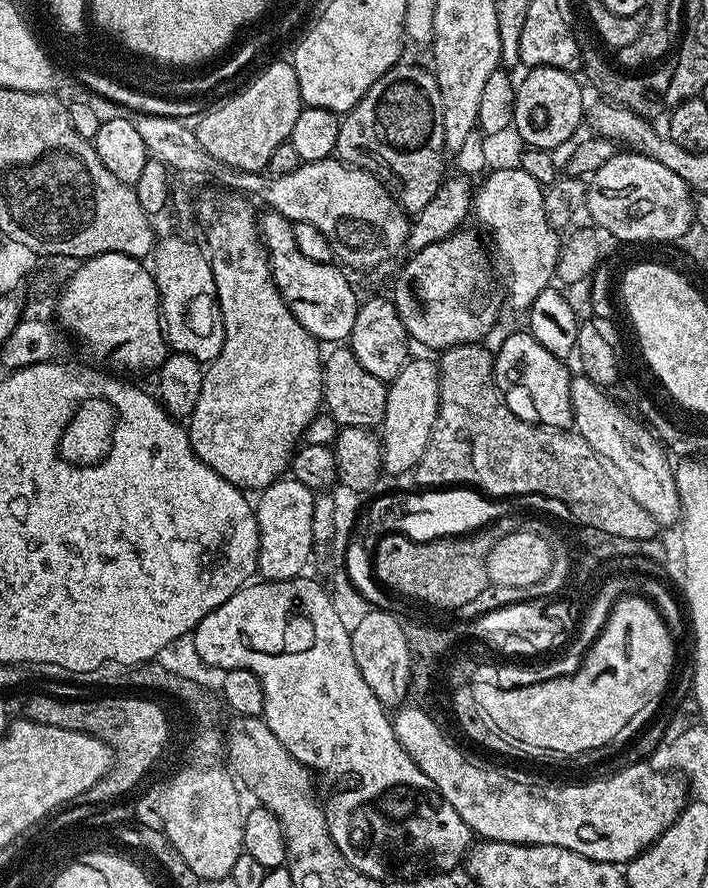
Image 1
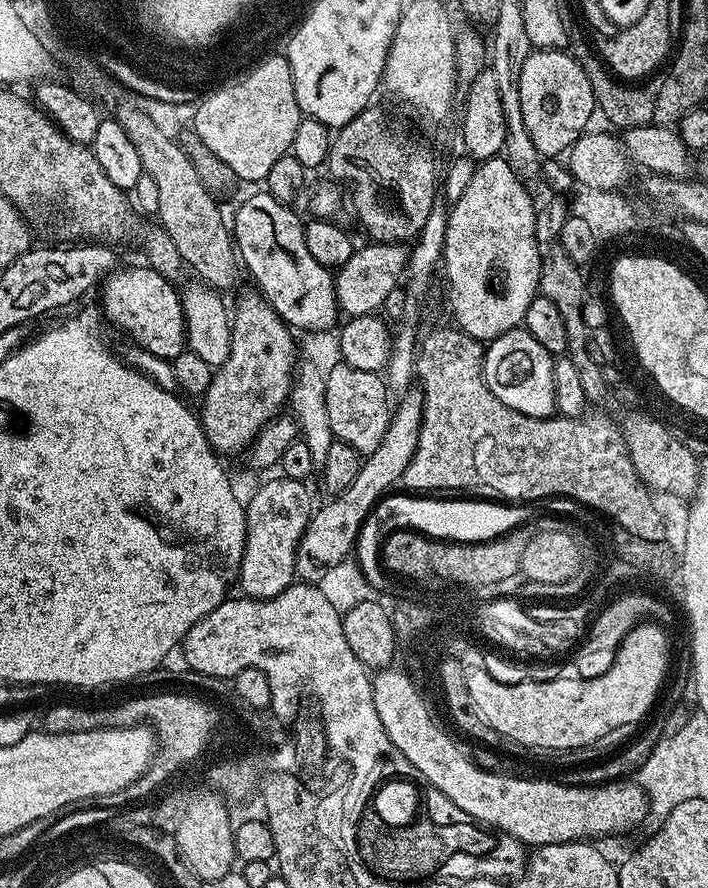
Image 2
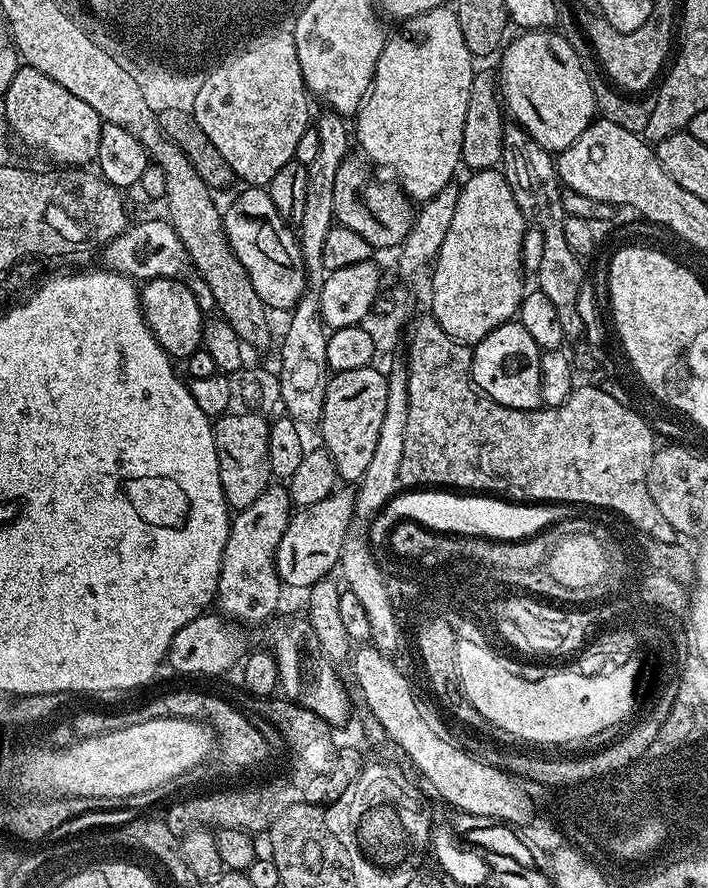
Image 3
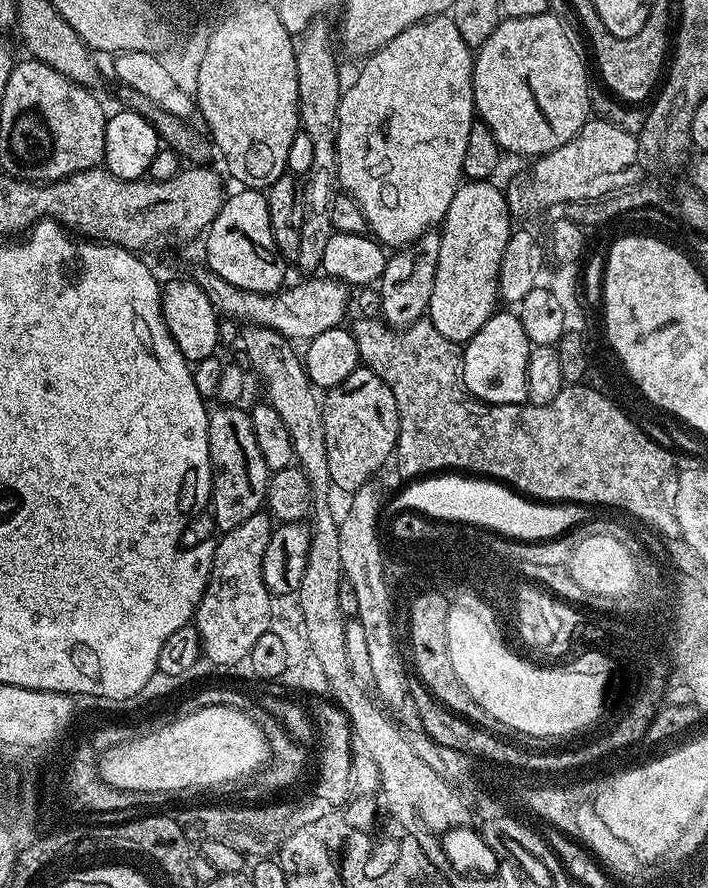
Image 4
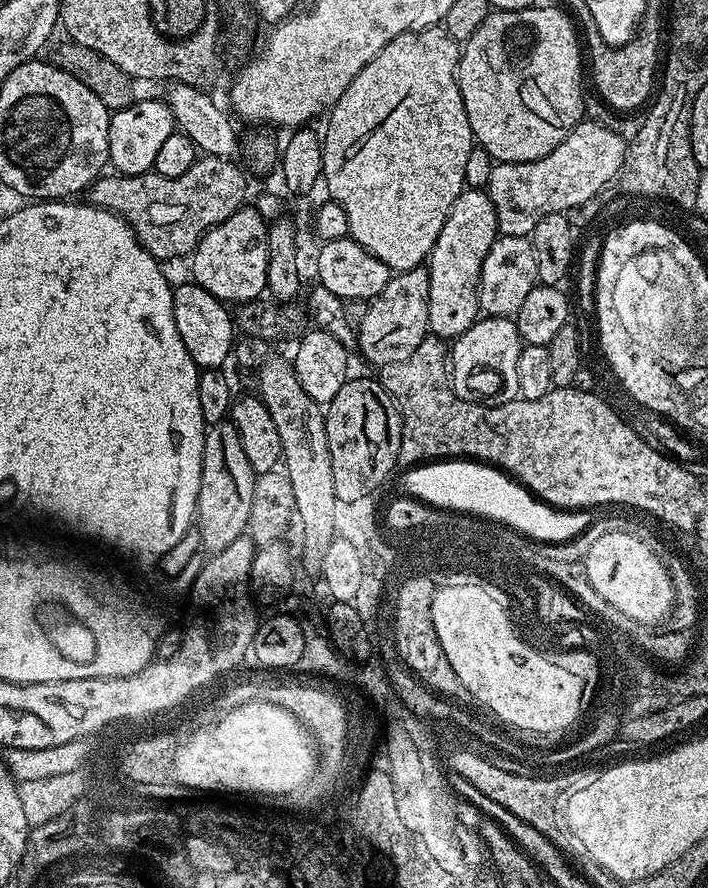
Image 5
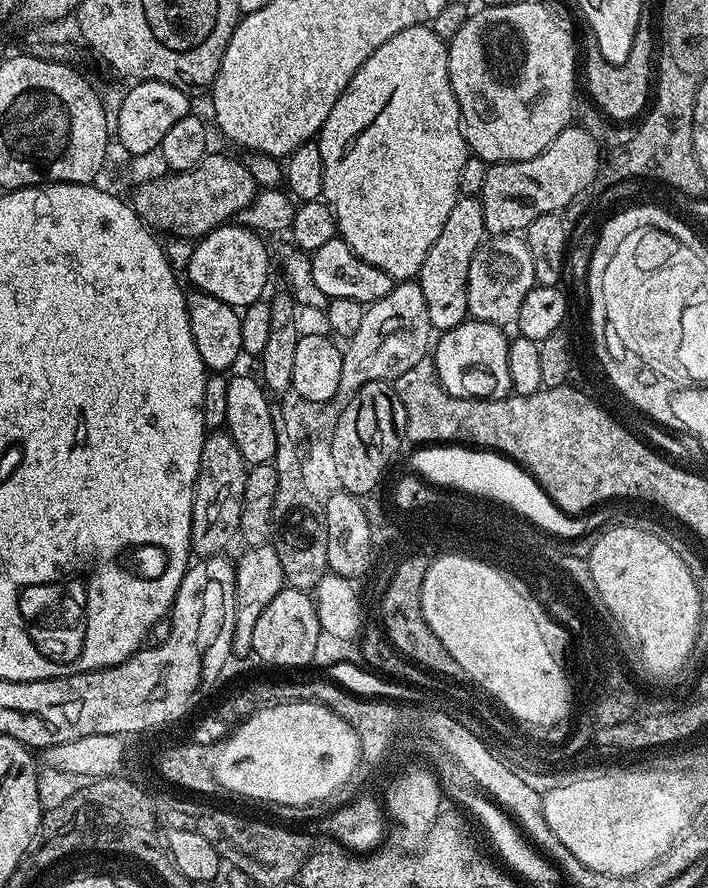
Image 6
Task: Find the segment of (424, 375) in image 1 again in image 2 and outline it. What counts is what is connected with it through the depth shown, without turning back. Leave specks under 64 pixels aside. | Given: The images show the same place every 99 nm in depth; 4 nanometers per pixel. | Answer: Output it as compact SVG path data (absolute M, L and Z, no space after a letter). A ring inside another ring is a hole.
M409 390L401 395L391 409L388 429L378 450L367 453L354 482L344 491L331 497L332 500L322 508L317 507L313 511L307 528L303 532L295 560L296 574L301 581L318 584L329 568L333 568L339 560L355 549L361 526L373 506L384 493L391 489L389 488L391 484L399 485L404 479L406 466L410 466L414 458L414 450L418 446L423 409L423 392Z

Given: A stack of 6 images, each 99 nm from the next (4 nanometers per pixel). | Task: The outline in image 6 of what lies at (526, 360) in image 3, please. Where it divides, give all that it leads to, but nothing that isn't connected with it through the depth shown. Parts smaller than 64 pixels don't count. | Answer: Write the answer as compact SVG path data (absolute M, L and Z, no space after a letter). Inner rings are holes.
M469 318L443 333L434 344L434 363L441 386L463 400L501 400L509 395L512 383L506 354L510 336L504 332L507 331L501 325Z

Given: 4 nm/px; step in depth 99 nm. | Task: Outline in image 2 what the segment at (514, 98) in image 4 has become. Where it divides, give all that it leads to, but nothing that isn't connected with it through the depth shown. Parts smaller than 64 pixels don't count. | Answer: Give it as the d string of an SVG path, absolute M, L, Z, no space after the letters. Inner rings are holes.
M533 50L522 66L520 93L522 94L522 118L526 118L526 130L530 130L530 138L541 157L560 158L575 144L576 139L583 136L592 120L592 112L597 111L594 90L590 86L590 78L582 70L579 59L575 55L567 56L564 50Z

